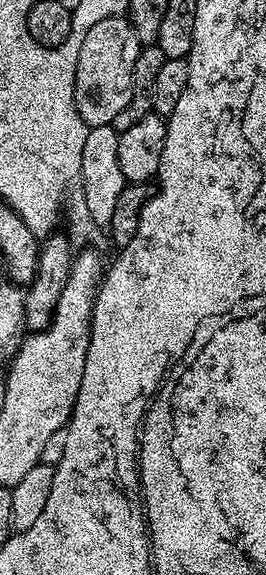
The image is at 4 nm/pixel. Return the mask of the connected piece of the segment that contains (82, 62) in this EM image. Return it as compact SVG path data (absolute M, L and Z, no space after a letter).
M124 17L98 21L98 25L86 33L76 62L74 101L82 121L89 127L107 127L126 109L132 96L134 61L138 61L141 46Z

